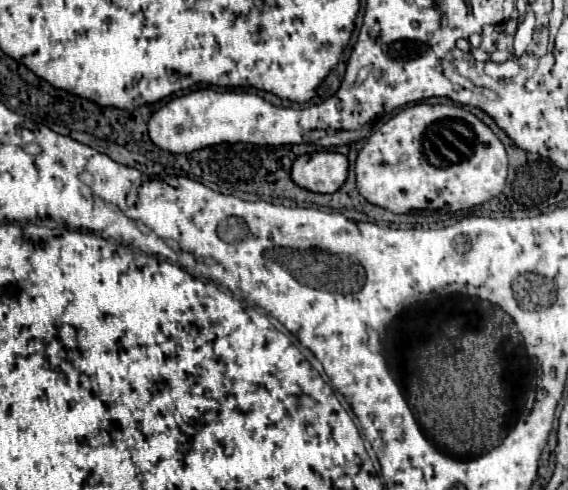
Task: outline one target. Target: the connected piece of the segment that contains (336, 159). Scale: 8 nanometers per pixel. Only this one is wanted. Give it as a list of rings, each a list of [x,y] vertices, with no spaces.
[[[312,152],[292,164],[292,180],[304,190],[332,194],[348,176],[348,160],[336,152]]]

